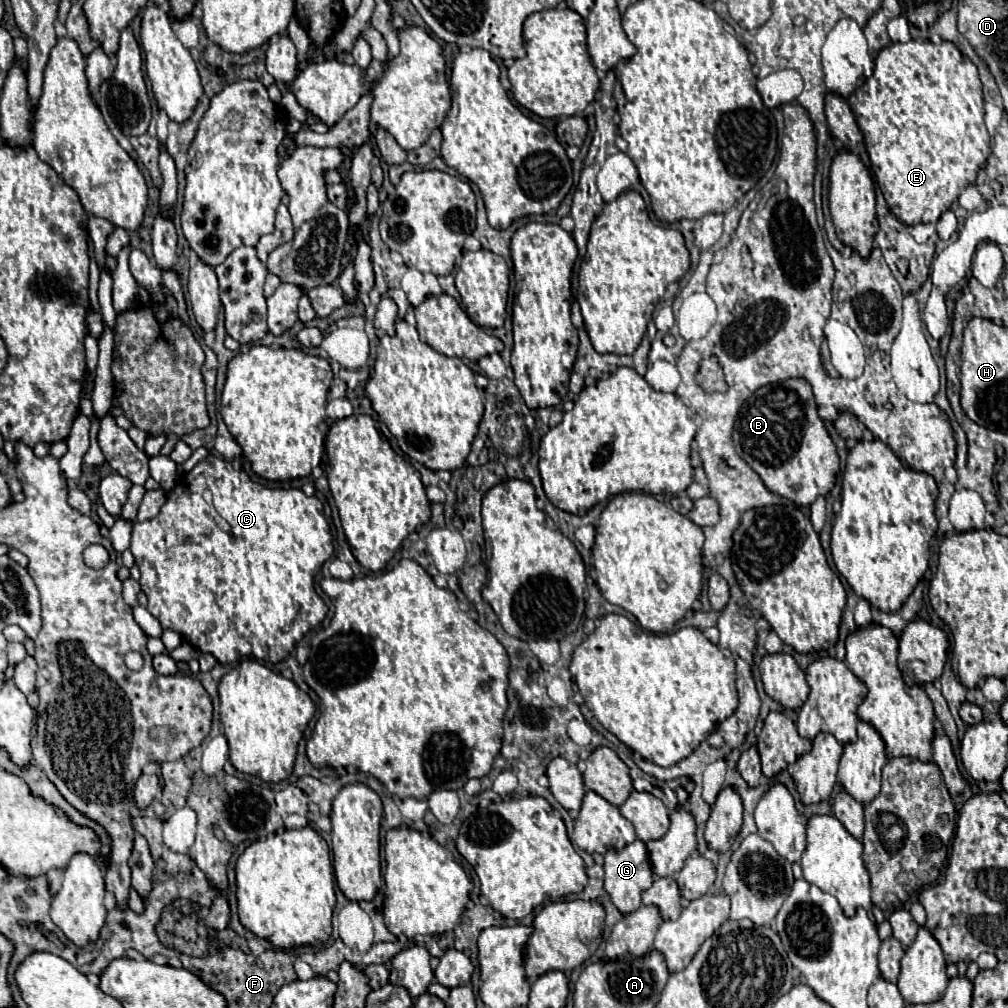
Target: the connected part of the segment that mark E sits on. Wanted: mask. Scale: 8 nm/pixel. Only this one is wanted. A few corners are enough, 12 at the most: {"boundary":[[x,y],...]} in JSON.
{"boundary":[[952,42],[882,48],[848,96],[890,212],[936,222],[990,134]]}

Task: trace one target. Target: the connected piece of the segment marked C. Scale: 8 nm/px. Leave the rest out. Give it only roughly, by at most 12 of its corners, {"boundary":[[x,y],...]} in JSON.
{"boundary":[[208,454],[134,522],[146,608],[276,664],[328,606],[316,496]]}

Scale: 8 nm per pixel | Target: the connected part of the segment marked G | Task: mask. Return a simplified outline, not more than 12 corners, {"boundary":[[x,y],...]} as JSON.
{"boundary":[[646,842],[604,854],[604,888],[616,908],[636,910],[652,886]]}

